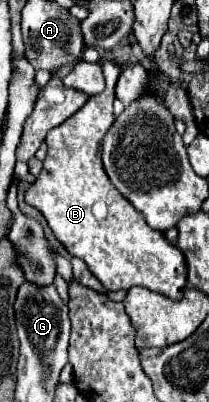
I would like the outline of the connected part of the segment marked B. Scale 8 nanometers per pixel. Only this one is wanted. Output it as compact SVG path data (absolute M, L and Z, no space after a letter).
M107 60L107 62L101 62L101 68L103 68L105 82L107 82L105 90L103 90L101 94L97 94L97 96L91 96L91 98L87 100L87 104L85 104L77 114L73 114L69 120L65 120L61 126L53 128L53 130L47 134L49 152L47 152L47 158L45 158L45 162L43 162L43 170L41 170L41 174L37 176L37 182L27 190L25 200L27 200L27 204L31 204L31 206L35 206L37 210L43 212L43 216L47 218L47 224L51 226L53 234L57 236L57 240L65 244L65 248L71 252L71 256L79 256L79 258L83 258L83 260L87 262L89 270L91 270L93 276L103 284L103 288L105 288L107 292L111 292L111 290L121 290L121 288L123 288L123 290L129 290L129 288L133 288L133 286L145 286L145 288L149 288L149 290L153 290L153 292L159 292L159 294L171 298L171 300L181 300L181 298L183 298L183 290L185 290L185 286L187 286L187 260L185 260L183 252L177 250L177 246L171 244L171 242L165 238L163 232L153 230L153 228L145 222L145 216L143 216L139 210L135 210L133 204L129 204L129 200L109 182L109 178L107 178L107 174L105 174L105 170L103 170L103 164L101 164L101 140L105 138L105 134L109 132L109 128L111 128L113 122L115 122L115 116L113 116L113 100L115 100L115 86L117 86L117 80L119 80L119 74L121 74L121 64L119 64L119 62L113 62L113 60Z

